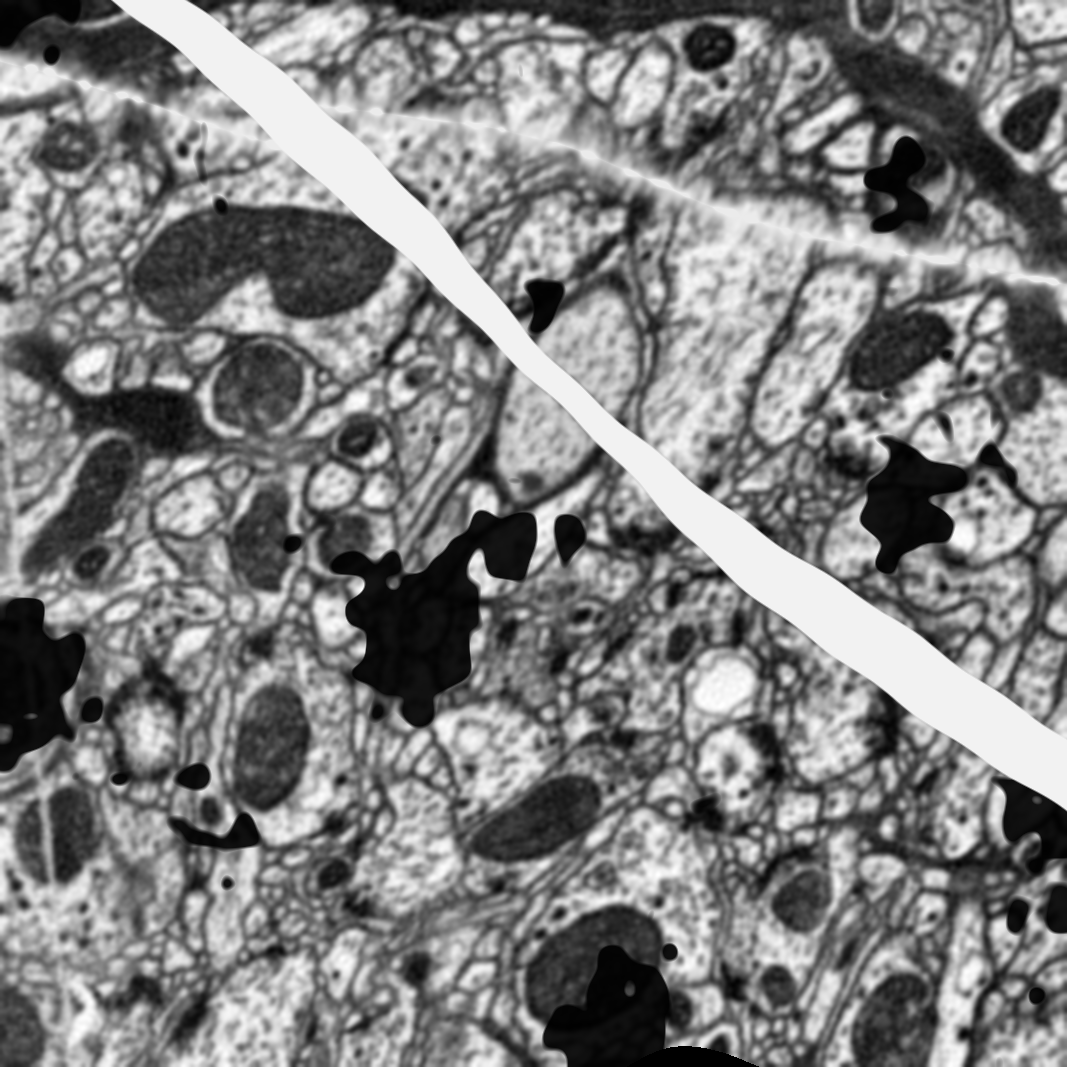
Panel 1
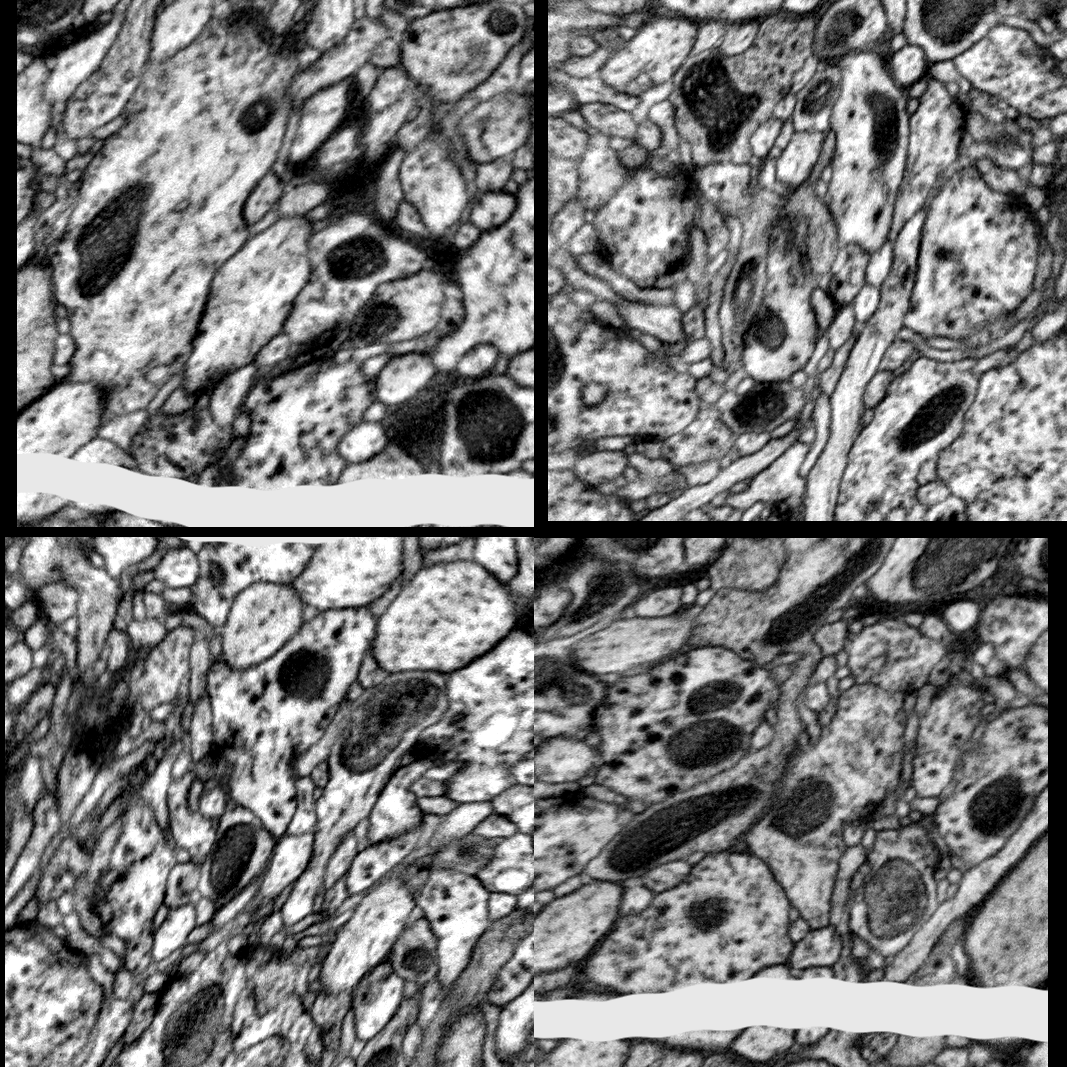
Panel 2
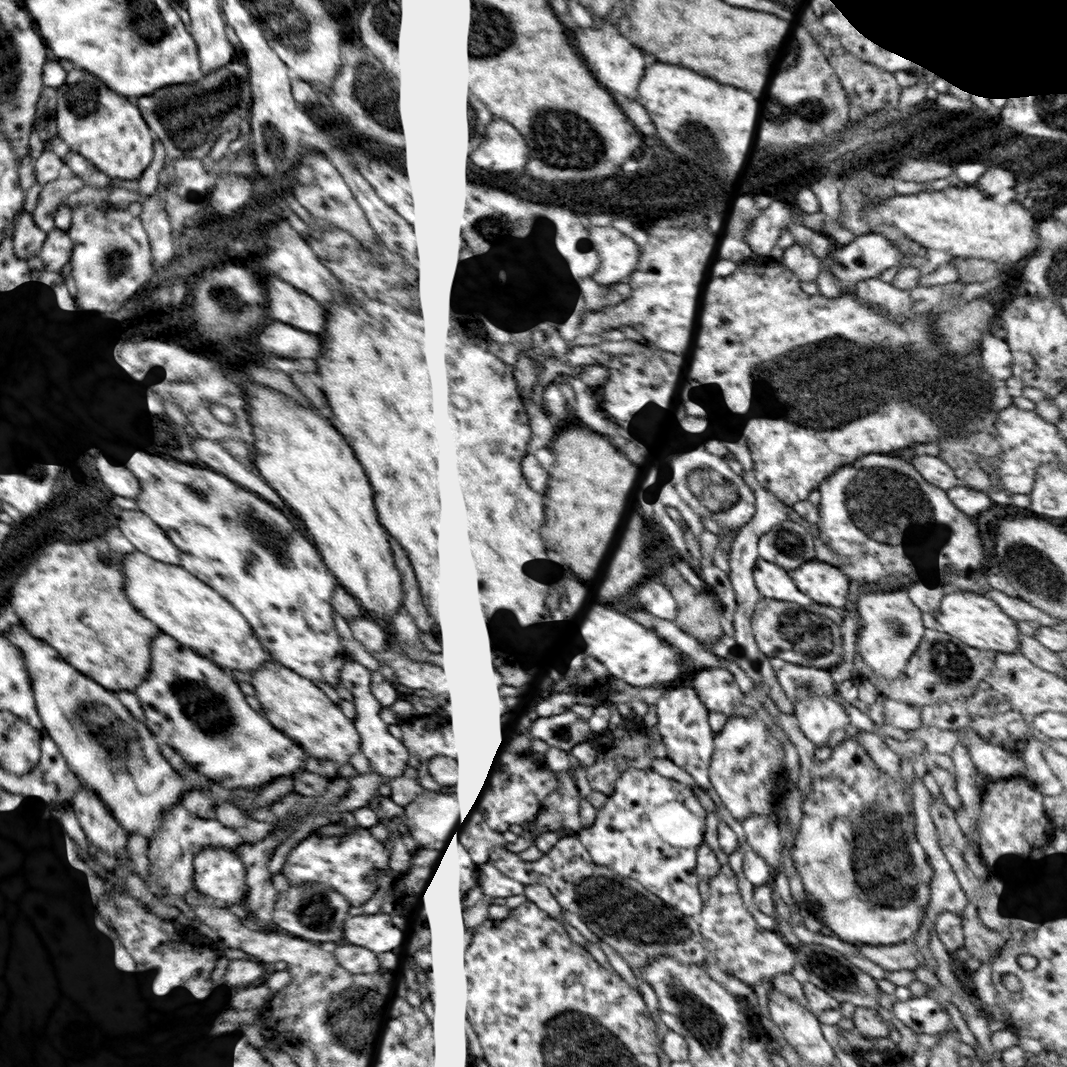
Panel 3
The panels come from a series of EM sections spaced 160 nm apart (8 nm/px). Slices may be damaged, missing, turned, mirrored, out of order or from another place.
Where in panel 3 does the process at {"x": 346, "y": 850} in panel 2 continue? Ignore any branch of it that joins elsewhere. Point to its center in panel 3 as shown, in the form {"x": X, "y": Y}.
{"x": 173, "y": 847}

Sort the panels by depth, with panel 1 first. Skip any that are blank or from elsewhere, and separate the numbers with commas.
1, 3, 2

